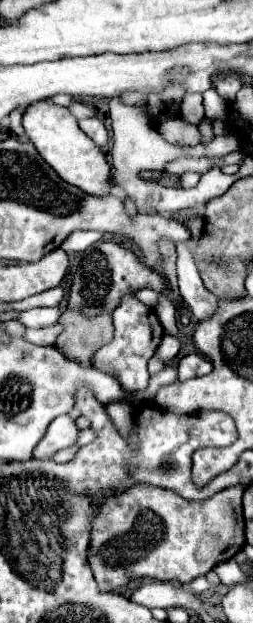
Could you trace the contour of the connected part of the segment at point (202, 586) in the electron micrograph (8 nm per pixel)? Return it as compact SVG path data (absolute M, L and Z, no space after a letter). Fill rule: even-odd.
M200 576L200 578L194 578L194 582L186 584L184 588L186 588L186 590L190 590L190 592L194 592L194 594L202 594L202 592L210 590L210 588L212 588L212 584L210 584L204 576Z

